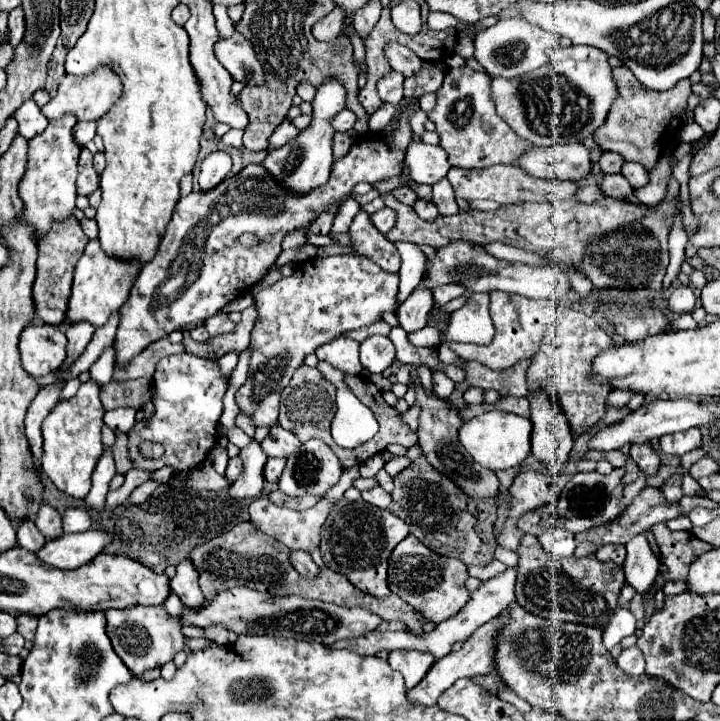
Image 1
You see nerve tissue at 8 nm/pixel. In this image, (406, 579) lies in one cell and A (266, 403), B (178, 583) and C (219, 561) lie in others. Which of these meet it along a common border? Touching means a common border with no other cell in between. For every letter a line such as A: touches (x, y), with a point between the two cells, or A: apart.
A: apart
B: apart
C: touches (407, 604)

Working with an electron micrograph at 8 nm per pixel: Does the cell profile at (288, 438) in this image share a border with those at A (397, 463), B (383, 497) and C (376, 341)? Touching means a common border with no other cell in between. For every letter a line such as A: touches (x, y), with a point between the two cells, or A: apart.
A: apart
B: apart
C: apart

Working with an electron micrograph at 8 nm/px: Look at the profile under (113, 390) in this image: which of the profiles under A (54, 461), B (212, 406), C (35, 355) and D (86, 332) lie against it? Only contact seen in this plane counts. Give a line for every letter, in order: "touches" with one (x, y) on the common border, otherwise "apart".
A: touches (101, 401)
B: touches (154, 390)
C: apart
D: apart

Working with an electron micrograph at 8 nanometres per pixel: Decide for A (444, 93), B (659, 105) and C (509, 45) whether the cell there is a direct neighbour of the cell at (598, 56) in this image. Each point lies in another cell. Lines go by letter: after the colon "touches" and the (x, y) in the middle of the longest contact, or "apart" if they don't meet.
A: touches (502, 118)
B: touches (612, 102)
C: touches (521, 75)

